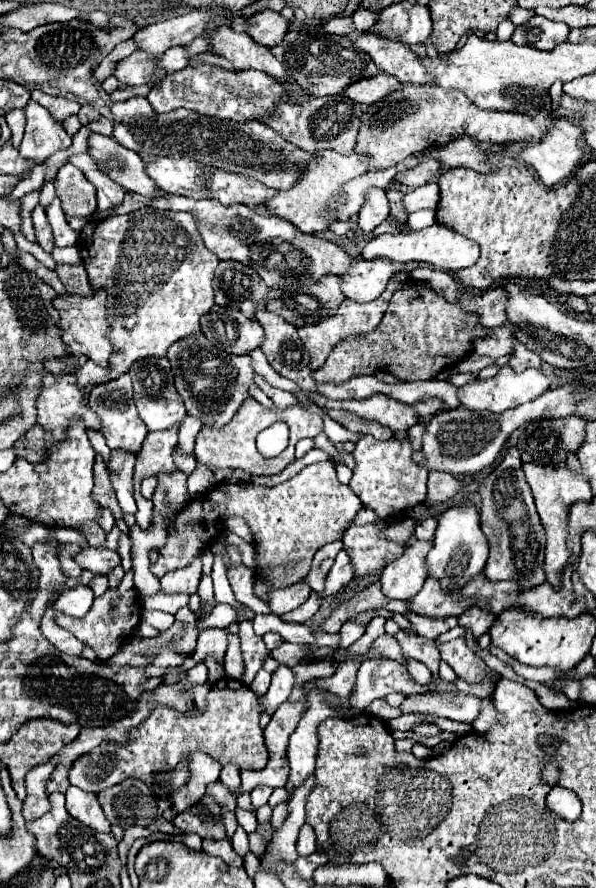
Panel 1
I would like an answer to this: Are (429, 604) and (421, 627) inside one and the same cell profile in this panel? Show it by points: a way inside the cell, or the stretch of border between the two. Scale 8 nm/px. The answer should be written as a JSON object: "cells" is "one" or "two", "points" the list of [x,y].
{"cells":"two","points":[[406,615],[416,614],[420,617],[434,618],[436,620],[450,618],[451,616],[458,617]]}

